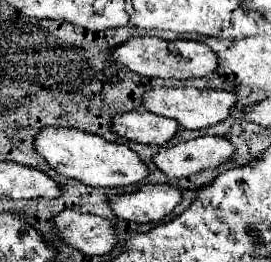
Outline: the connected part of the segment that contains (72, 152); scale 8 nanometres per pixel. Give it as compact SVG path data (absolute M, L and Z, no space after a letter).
M43 126L35 134L35 150L47 160L47 164L65 178L81 180L89 186L129 186L147 178L147 166L127 146L107 142L97 134L89 134L77 128Z

